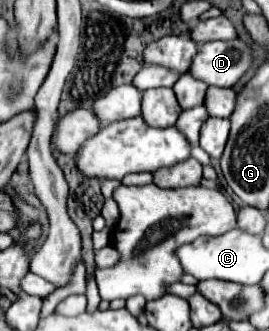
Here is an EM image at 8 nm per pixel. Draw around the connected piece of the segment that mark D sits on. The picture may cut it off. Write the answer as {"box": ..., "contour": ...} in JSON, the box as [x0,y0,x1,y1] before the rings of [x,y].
{"box":[188,41,252,87],"contour":[[[212,41],[198,47],[188,73],[214,87],[232,87],[250,67],[252,49],[240,41]]]}

